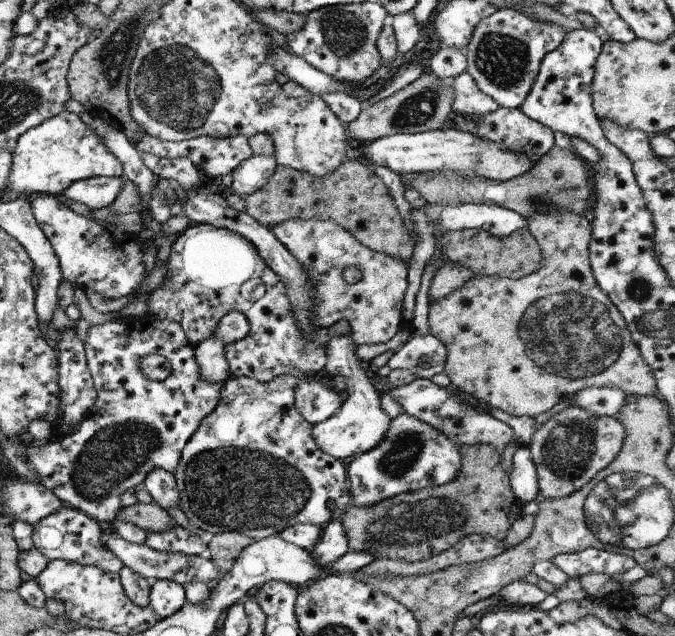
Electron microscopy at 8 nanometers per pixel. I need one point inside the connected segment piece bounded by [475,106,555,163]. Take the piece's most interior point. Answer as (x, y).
(511, 127)

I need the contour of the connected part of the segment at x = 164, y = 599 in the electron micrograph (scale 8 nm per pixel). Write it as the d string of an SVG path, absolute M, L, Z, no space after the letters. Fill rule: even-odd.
M160 579L151 584L149 604L160 619L172 616L187 601L184 587L177 582Z

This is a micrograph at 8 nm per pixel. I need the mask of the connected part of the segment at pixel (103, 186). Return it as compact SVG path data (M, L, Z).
M92 177L73 182L63 191L62 199L86 205L90 210L110 207L124 188L122 177Z

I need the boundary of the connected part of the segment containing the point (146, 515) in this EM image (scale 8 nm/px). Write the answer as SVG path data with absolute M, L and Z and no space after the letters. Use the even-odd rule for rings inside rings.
M138 502L130 506L122 506L116 513L116 519L133 524L147 533L168 533L173 526L178 526L173 522L170 513L158 506L158 503Z

